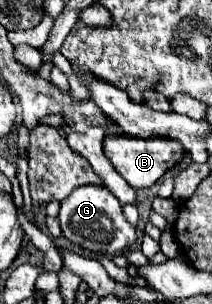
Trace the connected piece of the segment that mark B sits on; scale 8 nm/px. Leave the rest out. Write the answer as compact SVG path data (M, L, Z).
M125 133L106 135L103 142L103 151L114 165L114 169L134 189L152 187L168 169L172 169L186 155L186 149L182 149L182 145L178 145L178 141L174 139L159 137L146 140L140 137L128 136Z

